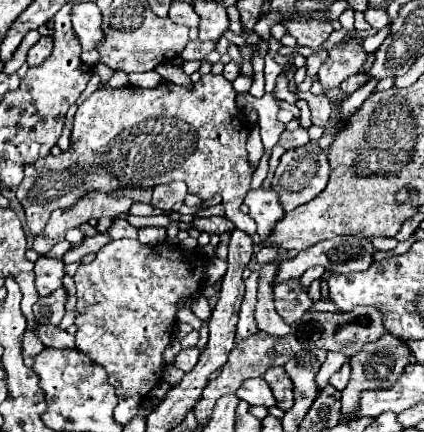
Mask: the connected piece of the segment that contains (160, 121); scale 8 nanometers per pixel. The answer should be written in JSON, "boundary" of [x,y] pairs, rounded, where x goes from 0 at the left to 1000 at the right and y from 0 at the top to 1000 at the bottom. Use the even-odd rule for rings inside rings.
{"boundary":[[[498,169],[479,174],[465,192],[455,192],[450,206],[394,188],[375,192],[361,206],[333,206],[314,197],[295,197],[285,206],[229,206],[205,234],[186,243],[177,262],[163,350],[134,363],[111,359],[73,387],[59,387],[59,414],[40,433],[40,461],[59,484],[68,535],[87,549],[101,535],[125,484],[163,479],[167,470],[177,470],[177,461],[186,461],[186,451],[196,451],[196,442],[224,442],[224,433],[233,433],[238,442],[276,442],[295,433],[366,433],[375,424],[436,419],[446,447],[474,461],[521,451],[531,502],[559,516],[559,530],[578,535],[583,544],[601,544],[601,512],[564,484],[583,442],[592,438],[587,428],[601,387],[592,387],[583,368],[578,331],[587,317],[587,299],[573,285],[573,262],[559,248],[554,225],[559,211],[550,206],[545,188],[535,188],[526,174]]]}

